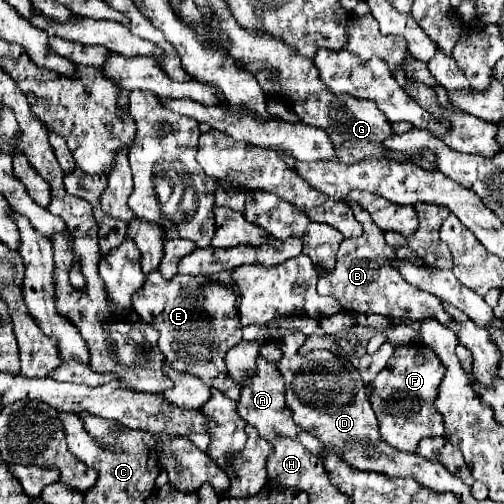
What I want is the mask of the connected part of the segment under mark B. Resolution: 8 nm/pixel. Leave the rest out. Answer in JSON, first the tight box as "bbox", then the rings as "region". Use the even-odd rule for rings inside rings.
{"bbox":[318,205,452,325],"region":[[[352,205],[356,221],[364,227],[364,233],[356,239],[344,239],[338,255],[336,255],[336,269],[332,275],[322,275],[318,279],[318,293],[320,295],[334,295],[340,305],[348,311],[356,313],[378,313],[384,317],[408,317],[414,321],[420,321],[420,317],[436,317],[438,321],[444,321],[446,325],[452,321],[446,309],[442,307],[442,301],[426,293],[422,289],[416,289],[400,273],[396,273],[396,267],[392,265],[394,249],[386,245],[384,231],[372,221],[370,213],[364,211],[360,205]]]}

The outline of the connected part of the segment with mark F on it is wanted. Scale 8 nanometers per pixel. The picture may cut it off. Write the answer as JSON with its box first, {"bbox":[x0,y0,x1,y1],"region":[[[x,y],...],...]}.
{"bbox":[370,341,444,453],"region":[[[414,341],[394,347],[394,355],[390,357],[388,365],[372,383],[374,389],[370,397],[372,409],[378,417],[380,433],[388,445],[400,451],[414,453],[422,437],[444,435],[442,417],[434,407],[434,399],[442,377],[444,365],[428,345]]]}

